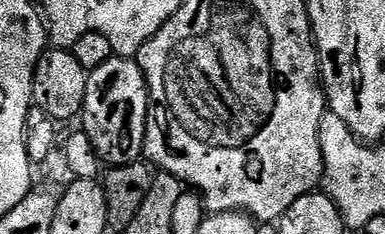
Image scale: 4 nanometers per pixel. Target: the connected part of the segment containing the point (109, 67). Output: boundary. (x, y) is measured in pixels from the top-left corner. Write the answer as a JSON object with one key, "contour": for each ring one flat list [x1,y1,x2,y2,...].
{"contour":[[117,56,109,58,104,64,100,64,100,68,89,71,90,79,88,80,88,92,84,96,84,104,82,105,82,112,80,115,81,129,86,131,88,140,92,140,92,148,96,148,98,157,102,159,103,163,109,164,111,167,127,166,129,162,137,162,143,157,144,147,146,144,146,117,150,111,150,91,146,88,146,77,144,72,138,66,134,58,119,58]]}

